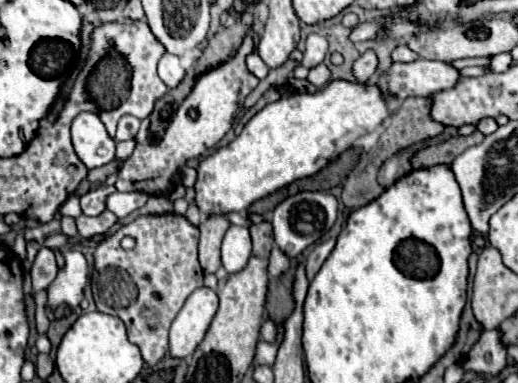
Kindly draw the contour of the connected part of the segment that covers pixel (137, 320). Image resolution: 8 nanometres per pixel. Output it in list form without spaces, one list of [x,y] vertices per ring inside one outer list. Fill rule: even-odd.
[[[159,214],[141,216],[135,222],[121,226],[113,236],[95,246],[91,290],[99,312],[119,316],[127,326],[129,340],[139,346],[145,364],[153,366],[169,352],[169,326],[181,310],[187,296],[203,286],[203,270],[197,260],[199,228],[185,216]],[[133,236],[137,240],[133,250],[123,250],[119,240]],[[143,308],[153,308],[159,322],[155,330],[145,324],[141,316]]]

